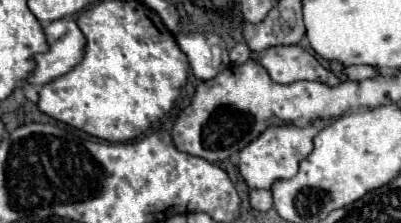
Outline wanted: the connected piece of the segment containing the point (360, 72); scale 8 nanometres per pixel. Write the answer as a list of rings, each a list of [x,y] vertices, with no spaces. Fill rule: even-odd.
[[[345,66],[341,70],[349,80],[365,80],[365,78],[373,78],[379,72],[375,72],[371,66]]]

